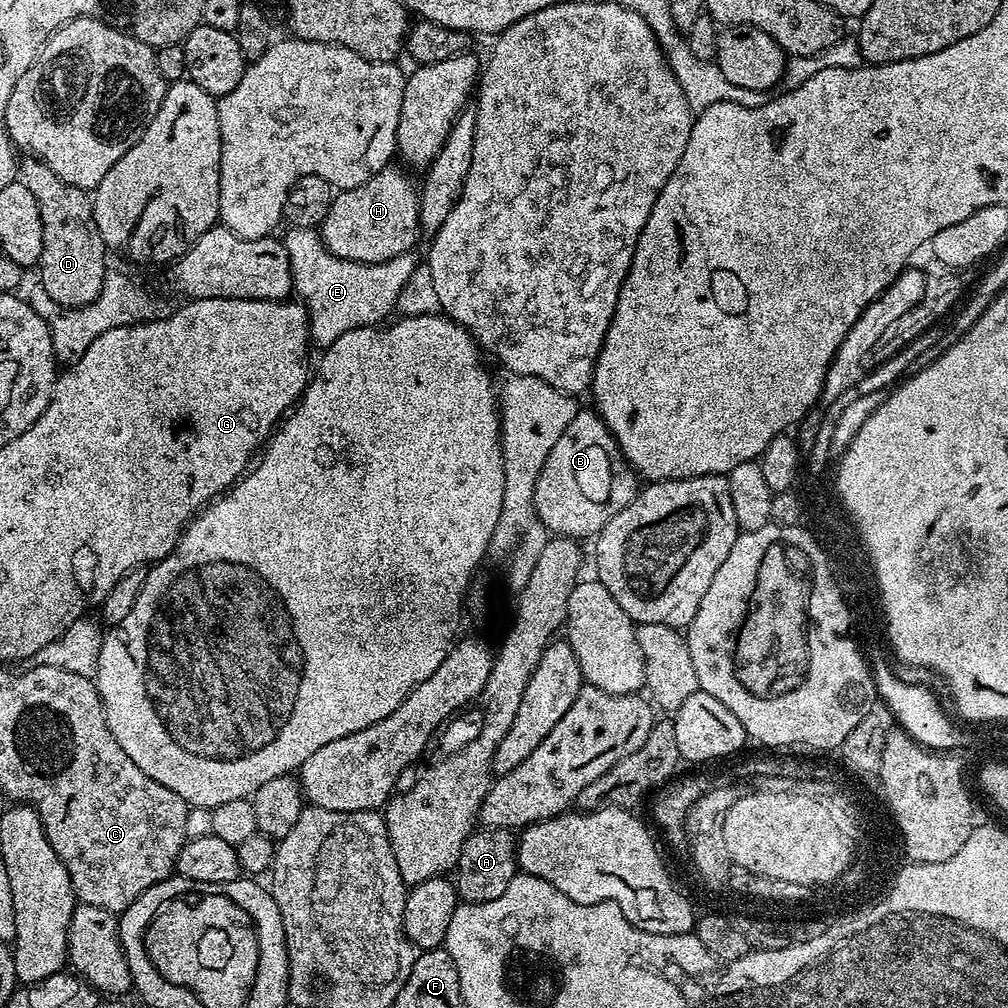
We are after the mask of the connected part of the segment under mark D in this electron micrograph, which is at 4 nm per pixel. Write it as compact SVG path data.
M35 158L19 161L18 178L34 194L38 211L42 213L42 258L38 275L42 286L46 286L46 294L60 308L81 308L94 302L106 275L106 249L102 234L98 234L98 222L94 222L92 196L85 189L62 182L50 166Z

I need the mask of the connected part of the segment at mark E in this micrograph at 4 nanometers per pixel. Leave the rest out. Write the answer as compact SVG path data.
M290 226L287 231L282 239L290 258L293 291L297 297L302 296L301 301L308 309L309 339L322 350L343 333L381 323L397 307L402 287L422 262L421 255L414 250L376 264L338 259L330 254L317 229Z

